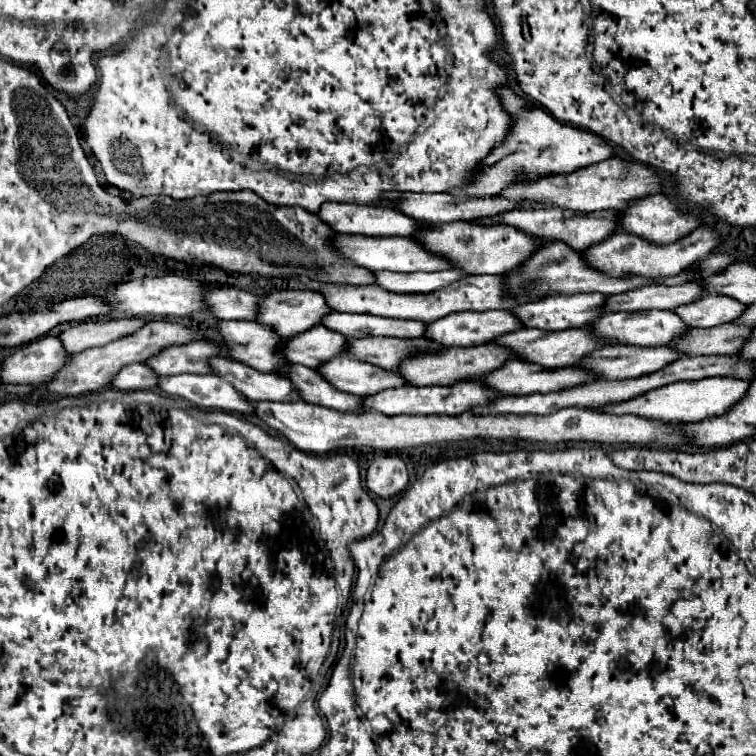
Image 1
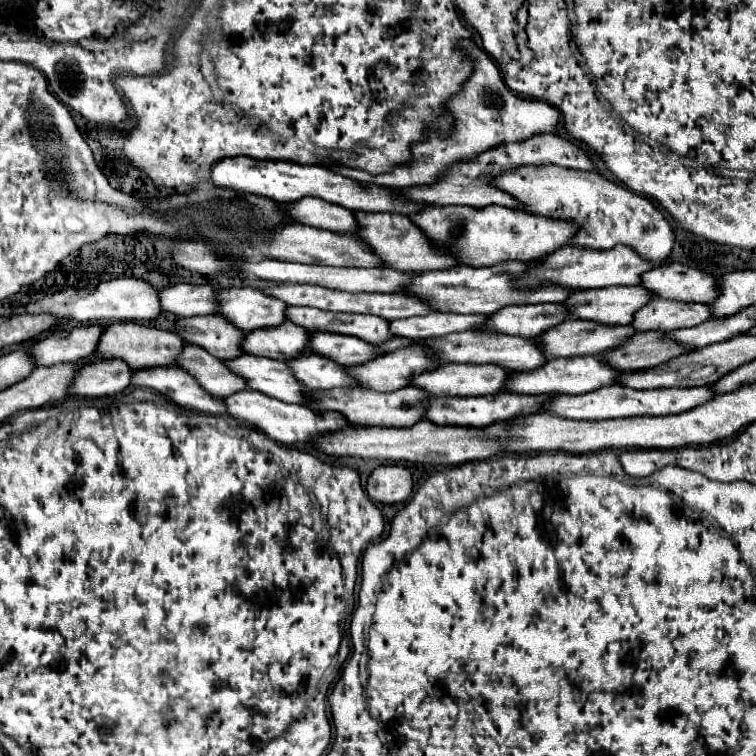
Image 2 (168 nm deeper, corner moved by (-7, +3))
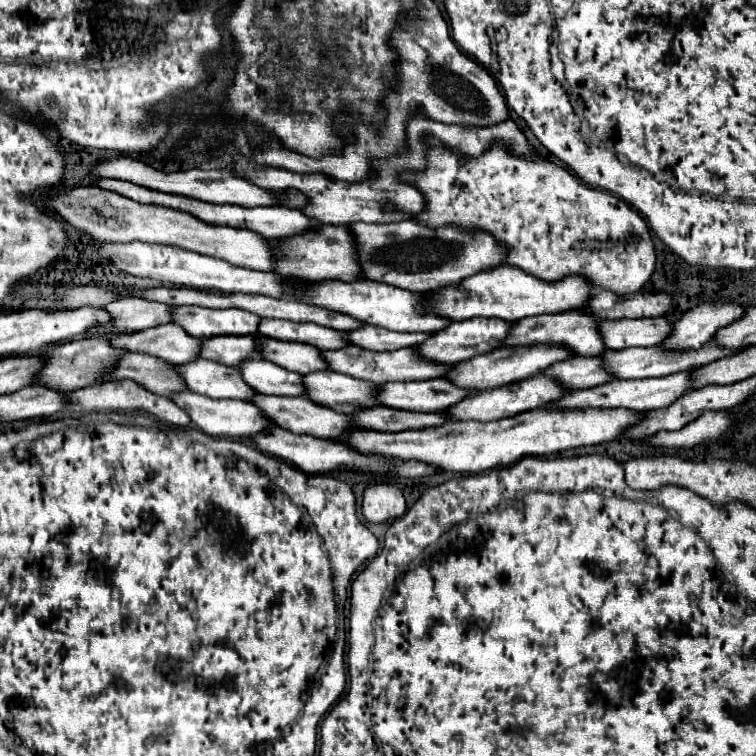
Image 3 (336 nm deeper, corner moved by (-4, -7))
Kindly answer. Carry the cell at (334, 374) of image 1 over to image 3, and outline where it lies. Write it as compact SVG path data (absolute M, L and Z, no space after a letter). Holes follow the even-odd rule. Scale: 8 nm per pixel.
M250 358L248 362L240 362L238 370L244 382L258 394L274 394L274 396L302 396L304 394L300 374L274 366L268 360Z

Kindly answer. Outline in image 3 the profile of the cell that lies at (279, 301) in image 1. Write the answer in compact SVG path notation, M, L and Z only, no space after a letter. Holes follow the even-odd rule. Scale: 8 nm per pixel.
M178 306L170 310L172 322L196 338L210 338L220 334L254 334L260 318L244 310L212 310L202 306Z

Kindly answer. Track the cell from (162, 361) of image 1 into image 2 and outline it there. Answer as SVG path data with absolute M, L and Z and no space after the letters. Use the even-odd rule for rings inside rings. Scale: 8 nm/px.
M119 322L105 328L97 350L105 356L105 360L121 358L133 368L155 368L155 366L175 366L175 356L183 352L183 340L173 332L165 332L151 326L139 326L133 322Z

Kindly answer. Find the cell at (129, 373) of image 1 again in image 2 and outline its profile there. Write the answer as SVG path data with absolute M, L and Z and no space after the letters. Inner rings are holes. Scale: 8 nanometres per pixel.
M103 360L85 366L71 384L71 396L113 396L131 386L133 368L125 360Z

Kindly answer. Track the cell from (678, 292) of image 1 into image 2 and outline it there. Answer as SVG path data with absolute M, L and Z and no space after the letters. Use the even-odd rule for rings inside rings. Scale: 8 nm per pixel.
M611 286L577 292L565 300L565 306L573 318L601 324L631 324L631 316L651 300L655 298L643 286Z

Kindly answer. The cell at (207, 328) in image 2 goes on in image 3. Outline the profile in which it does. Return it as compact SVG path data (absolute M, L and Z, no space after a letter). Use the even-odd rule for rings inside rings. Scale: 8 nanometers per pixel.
M162 324L136 334L112 338L112 346L126 352L142 352L168 364L184 364L198 358L200 338L188 336L176 324Z

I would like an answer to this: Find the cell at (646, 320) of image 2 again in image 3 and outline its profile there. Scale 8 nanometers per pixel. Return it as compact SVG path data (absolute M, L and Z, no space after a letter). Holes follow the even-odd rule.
M638 318L638 320L604 320L600 322L600 336L608 350L622 350L628 346L656 346L672 326L666 318Z

